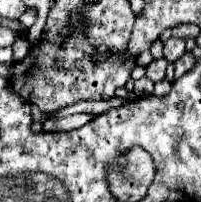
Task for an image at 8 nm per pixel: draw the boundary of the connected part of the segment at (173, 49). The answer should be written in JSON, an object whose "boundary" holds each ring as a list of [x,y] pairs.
{"boundary":[[[170,38],[164,42],[164,58],[168,62],[176,62],[184,54],[184,40],[182,38]]]}

